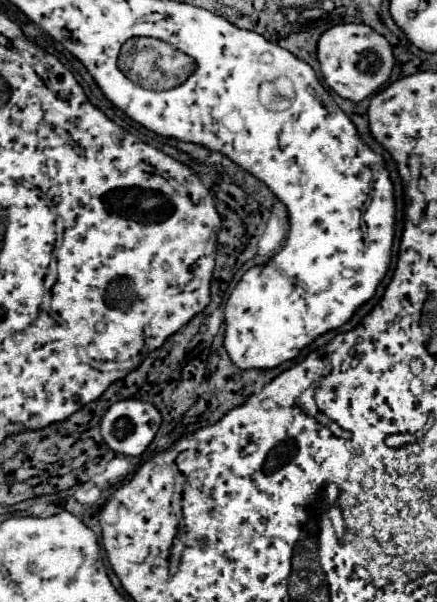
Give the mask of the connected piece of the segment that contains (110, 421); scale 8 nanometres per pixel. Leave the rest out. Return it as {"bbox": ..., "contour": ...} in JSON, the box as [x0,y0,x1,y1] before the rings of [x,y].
{"bbox":[99,399,161,457],"contour":[[[125,399],[125,401],[113,403],[107,409],[99,427],[101,427],[101,437],[109,449],[113,449],[115,453],[129,455],[129,457],[139,457],[147,449],[147,445],[153,441],[159,425],[161,425],[161,415],[151,403],[137,401],[137,399]]]}

